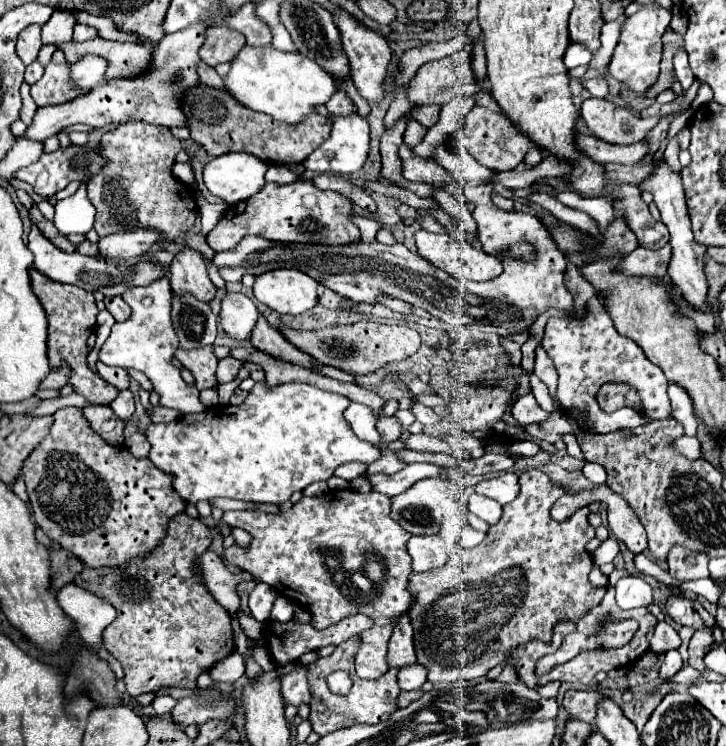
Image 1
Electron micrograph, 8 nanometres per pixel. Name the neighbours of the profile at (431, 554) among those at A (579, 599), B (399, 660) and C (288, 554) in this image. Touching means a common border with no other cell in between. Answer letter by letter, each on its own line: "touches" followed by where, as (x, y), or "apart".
A: touches (432, 569)
B: apart
C: touches (409, 554)

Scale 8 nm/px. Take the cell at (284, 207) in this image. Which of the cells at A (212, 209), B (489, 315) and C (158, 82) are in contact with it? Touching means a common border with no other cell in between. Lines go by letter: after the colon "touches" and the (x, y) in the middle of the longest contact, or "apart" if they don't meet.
A: touches (218, 221)
B: touches (286, 242)
C: apart

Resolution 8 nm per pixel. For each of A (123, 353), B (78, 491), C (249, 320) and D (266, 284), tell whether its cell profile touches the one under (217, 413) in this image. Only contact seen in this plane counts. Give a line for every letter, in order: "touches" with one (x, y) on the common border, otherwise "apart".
A: touches (194, 412)
B: touches (169, 479)
C: apart
D: apart

